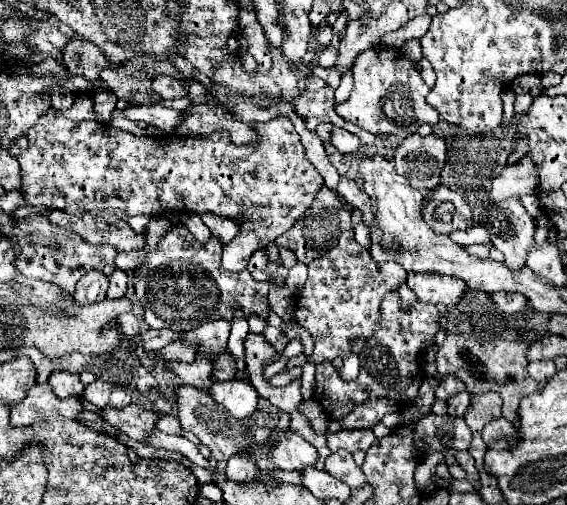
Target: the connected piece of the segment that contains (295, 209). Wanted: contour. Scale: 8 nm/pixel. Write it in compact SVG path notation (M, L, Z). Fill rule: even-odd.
M49 112L45 116L41 116L37 120L37 124L33 124L29 130L27 130L27 140L29 140L29 148L17 158L19 164L21 164L21 194L23 194L23 200L25 204L29 206L45 206L45 208L57 208L57 210L63 210L63 212L87 212L87 214L93 214L93 216L99 216L101 220L107 220L107 224L113 224L117 220L123 220L127 222L131 216L149 216L149 218L161 218L169 212L179 212L179 210L189 210L189 212L195 212L195 214L205 214L205 212L213 212L213 214L223 214L223 216L237 216L241 218L240 232L236 239L233 239L229 244L223 246L222 252L222 266L225 266L227 270L231 272L241 272L247 268L247 262L251 258L251 254L259 248L265 248L267 244L271 244L277 236L285 234L305 212L307 208L313 204L319 188L323 188L323 178L321 174L317 172L317 168L309 162L307 154L305 154L305 148L301 144L301 138L299 134L295 132L293 124L287 120L287 118L273 118L265 124L253 124L253 128L257 130L259 134L259 140L257 144L251 144L251 146L235 146L231 142L231 138L227 136L227 132L215 132L215 134L209 134L209 136L201 136L201 138L183 138L183 136L175 136L175 134L163 134L163 136L157 136L157 138L147 138L147 136L137 136L137 134L131 134L131 132L125 132L125 130L119 130L115 126L109 126L109 124L101 124L97 120L91 120L91 122L73 122L69 118L65 118L61 112Z

